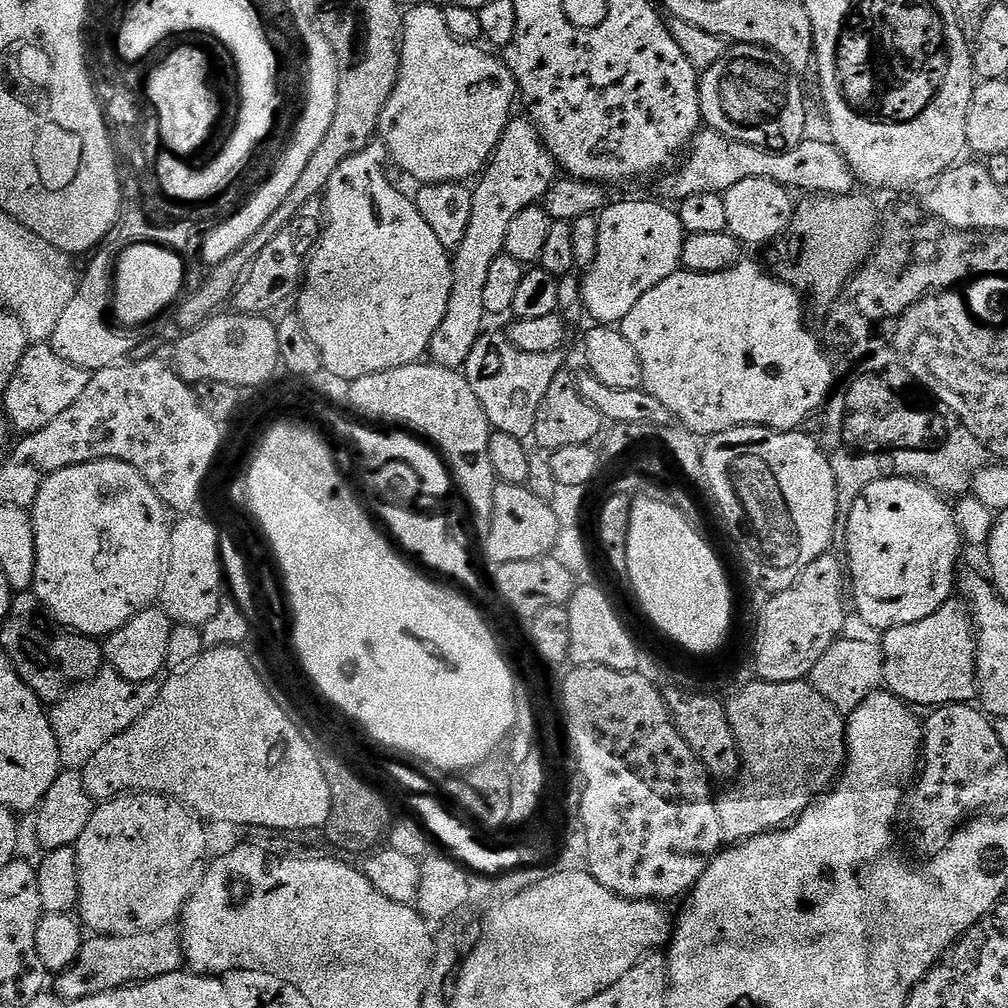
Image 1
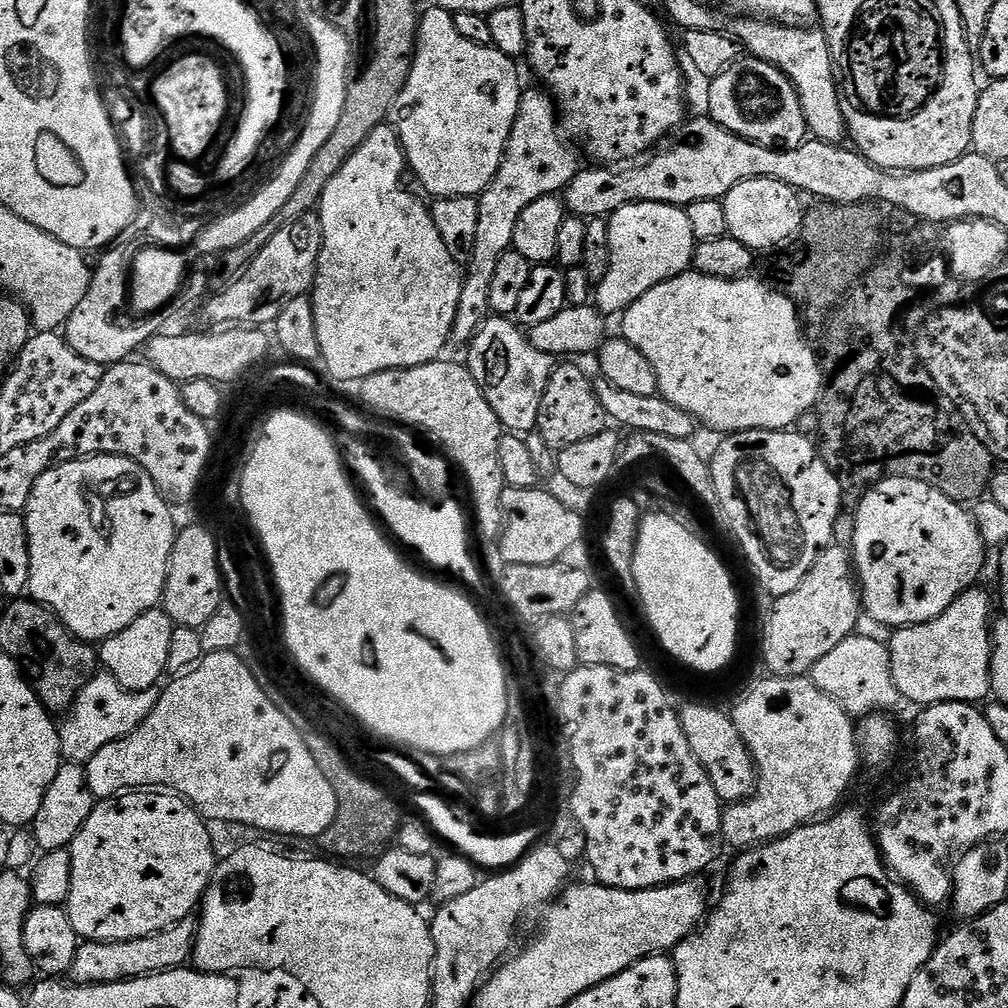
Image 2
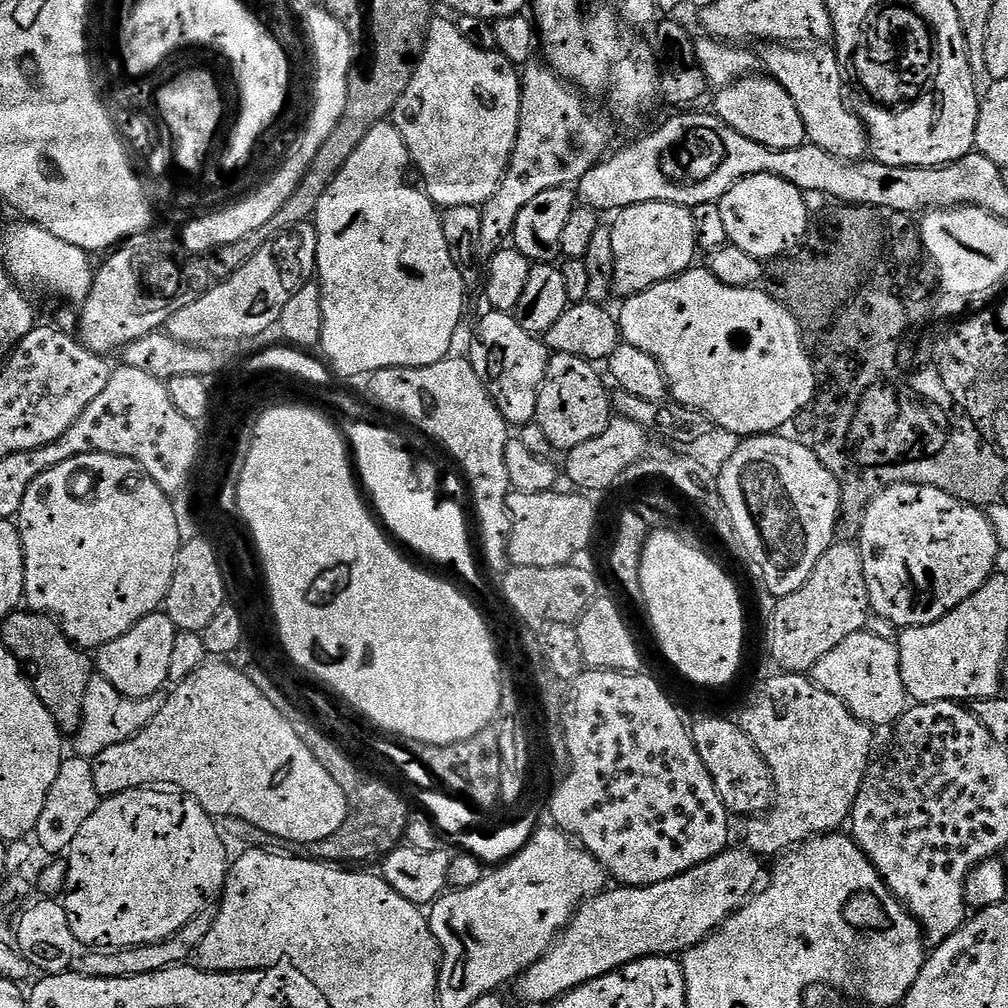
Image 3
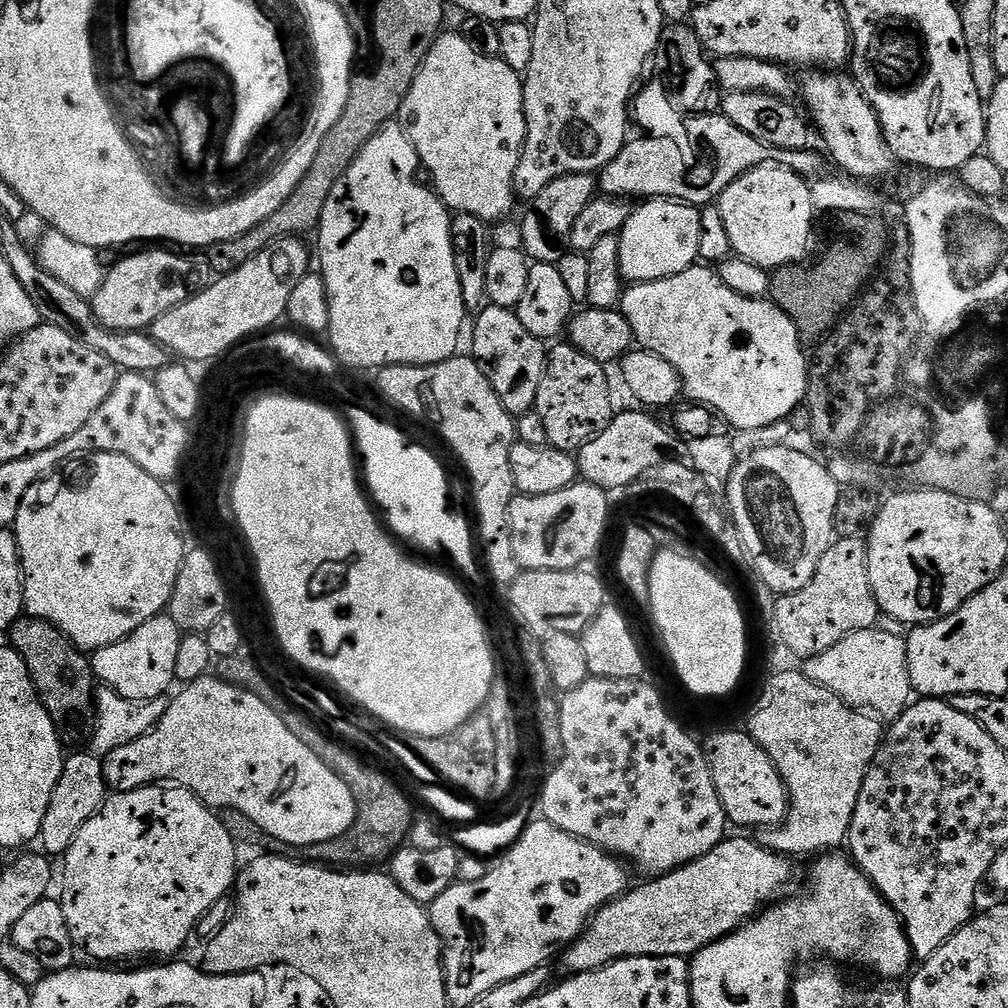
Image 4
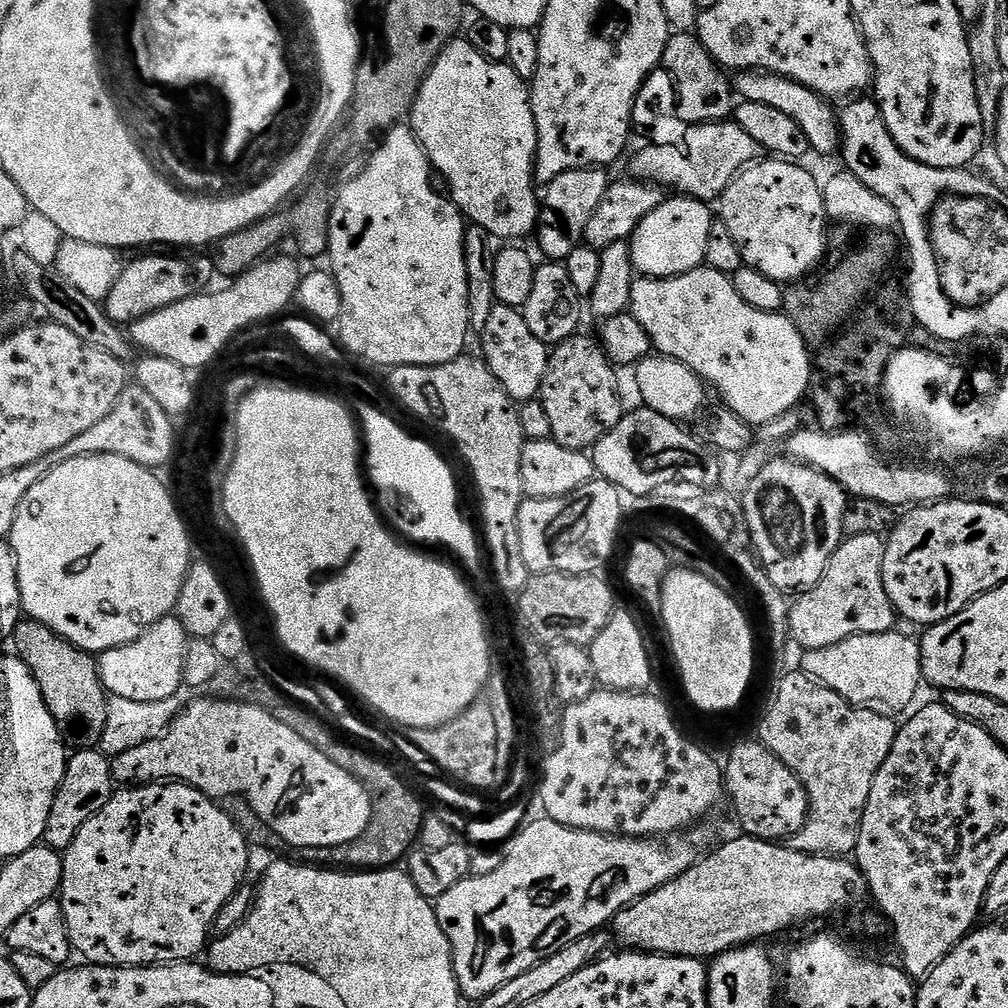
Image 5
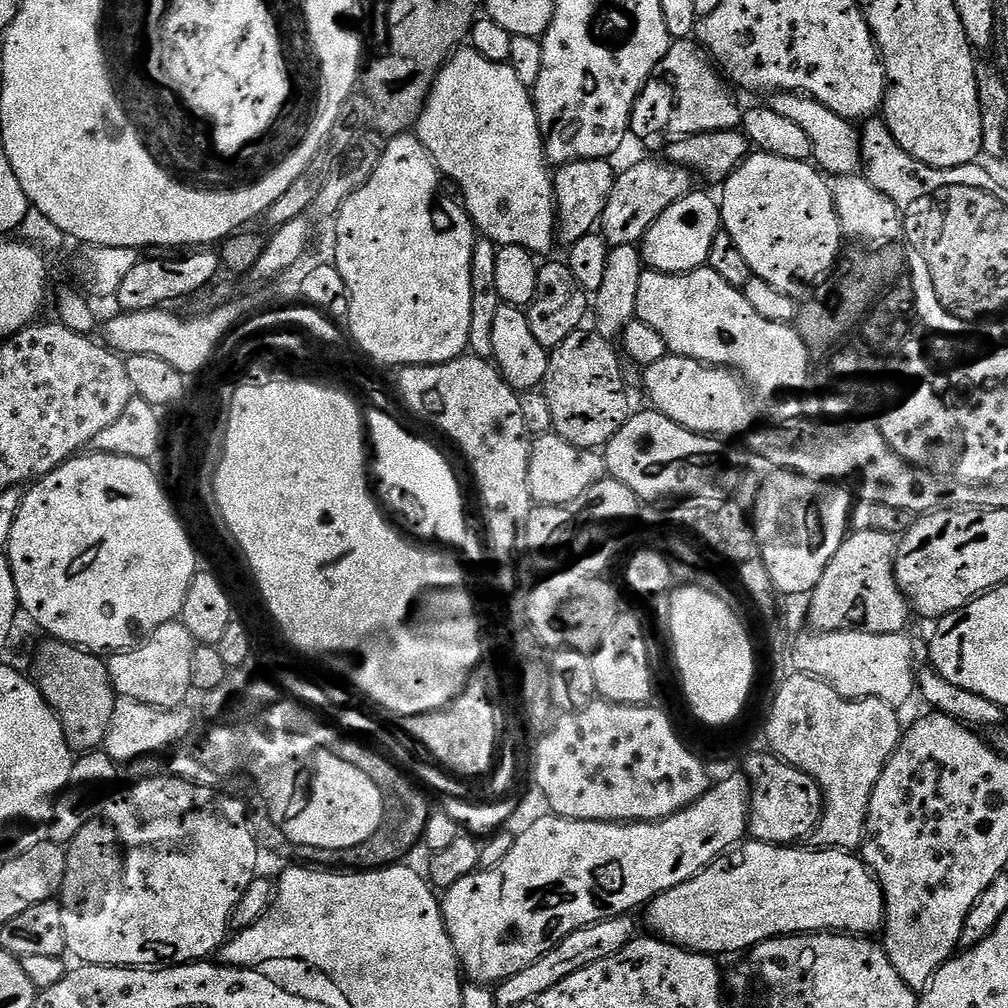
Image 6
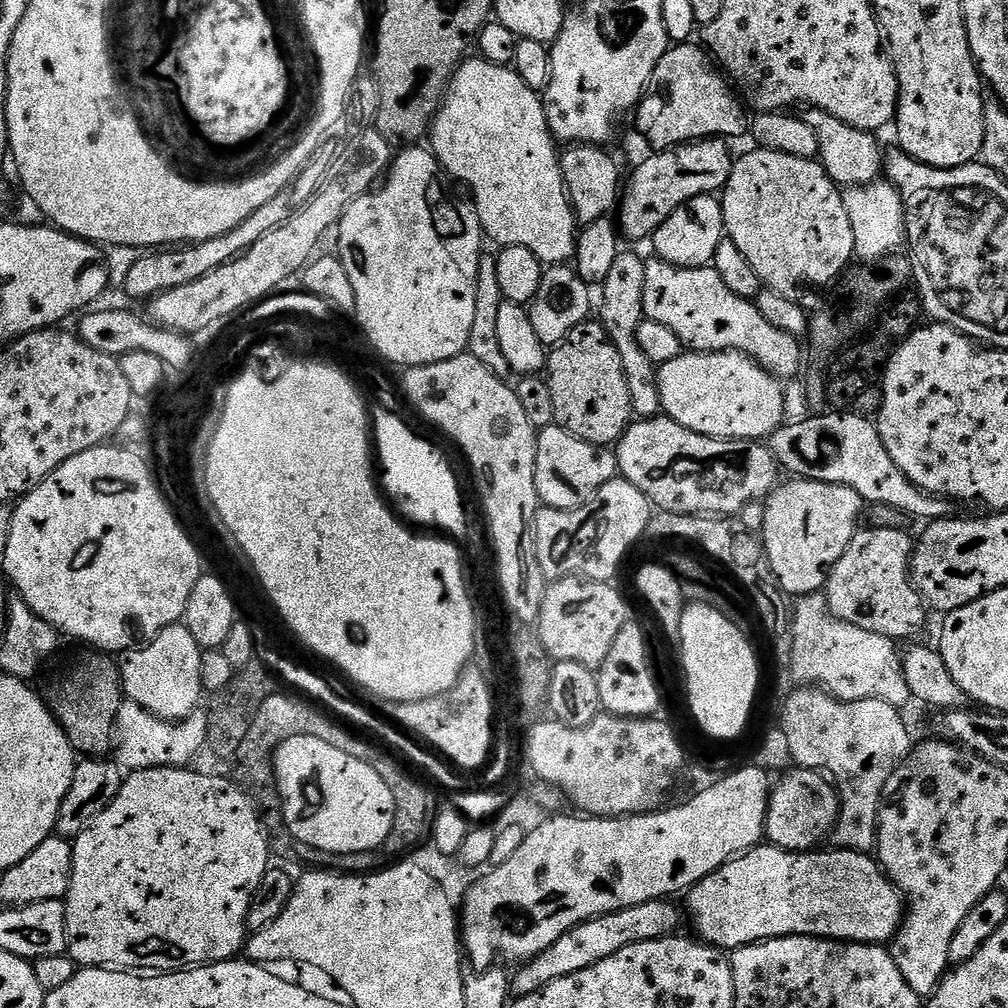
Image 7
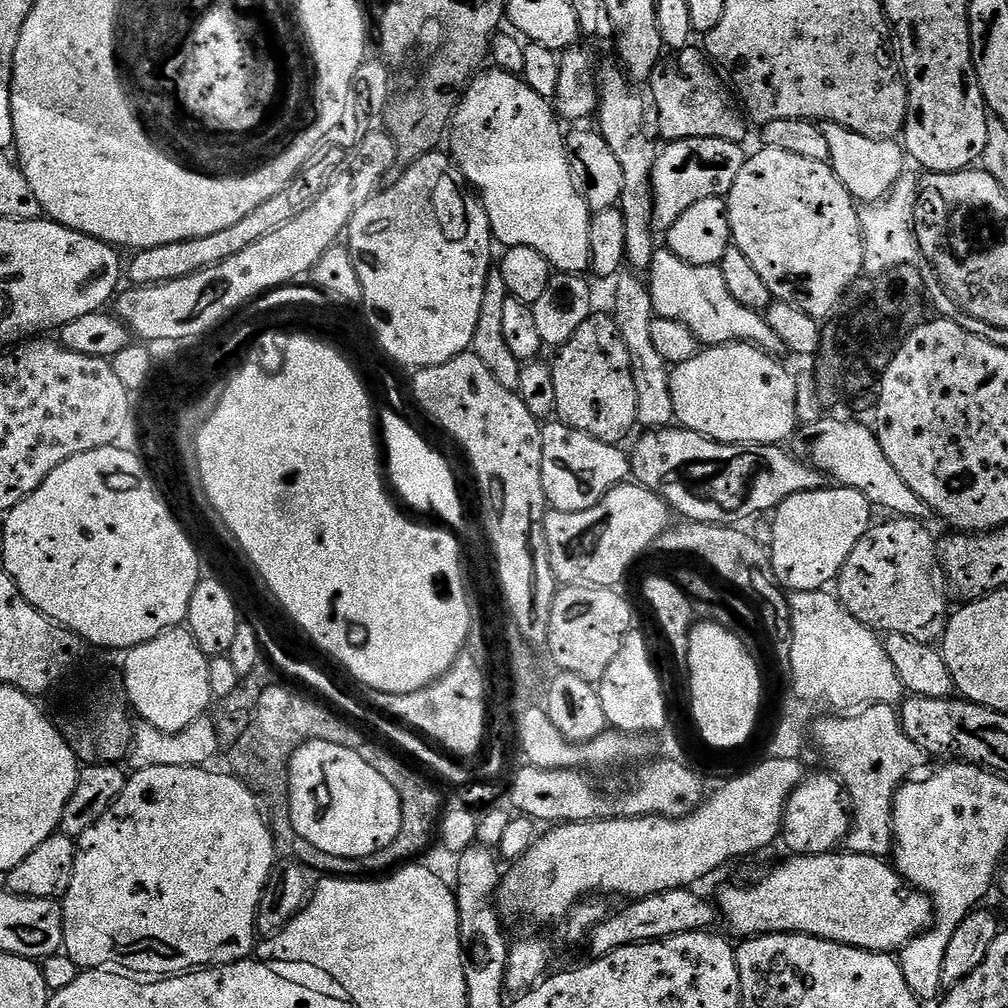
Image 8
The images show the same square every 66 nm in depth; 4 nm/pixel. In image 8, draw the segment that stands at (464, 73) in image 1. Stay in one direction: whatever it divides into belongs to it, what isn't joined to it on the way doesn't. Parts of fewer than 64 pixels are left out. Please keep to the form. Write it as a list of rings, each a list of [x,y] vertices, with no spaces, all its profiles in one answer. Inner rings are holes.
[[[499,70],[488,71],[481,71],[473,78],[456,107],[450,125],[450,155],[461,177],[477,188],[475,191],[484,206],[497,245],[504,244],[505,249],[530,246],[530,250],[538,250],[538,254],[542,254],[542,258],[546,258],[557,273],[587,273],[592,263],[592,213],[572,181],[564,145],[565,133],[560,132],[558,113],[549,100],[534,94],[534,90],[530,90],[528,83],[521,77]]]

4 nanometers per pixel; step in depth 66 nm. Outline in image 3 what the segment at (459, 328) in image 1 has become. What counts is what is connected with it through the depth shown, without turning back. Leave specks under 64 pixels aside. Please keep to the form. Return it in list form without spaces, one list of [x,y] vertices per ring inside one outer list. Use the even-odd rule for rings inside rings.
[[[533,58],[523,65],[518,138],[499,192],[480,208],[481,253],[500,251],[512,235],[512,227],[519,212],[534,198],[538,198],[538,194],[555,188],[579,185],[586,170],[590,170],[609,155],[608,139],[612,132],[606,121],[592,116],[583,95],[585,93],[579,87],[562,79],[543,59]]]

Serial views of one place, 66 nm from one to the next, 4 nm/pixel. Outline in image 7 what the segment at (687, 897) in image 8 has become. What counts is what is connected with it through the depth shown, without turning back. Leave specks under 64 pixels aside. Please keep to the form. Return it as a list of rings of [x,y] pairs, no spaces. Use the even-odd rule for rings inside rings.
[[[667,899],[651,900],[638,906],[630,906],[626,910],[611,912],[605,916],[598,916],[595,920],[587,920],[585,924],[579,924],[572,928],[554,946],[542,950],[542,954],[532,957],[531,960],[521,963],[517,972],[513,971],[510,976],[510,992],[513,997],[529,996],[542,986],[554,982],[558,978],[566,978],[578,974],[578,970],[586,970],[602,958],[610,958],[618,950],[626,946],[634,946],[638,942],[650,942],[661,940],[664,936],[671,936],[677,931],[676,928],[682,920],[682,912],[672,905]]]

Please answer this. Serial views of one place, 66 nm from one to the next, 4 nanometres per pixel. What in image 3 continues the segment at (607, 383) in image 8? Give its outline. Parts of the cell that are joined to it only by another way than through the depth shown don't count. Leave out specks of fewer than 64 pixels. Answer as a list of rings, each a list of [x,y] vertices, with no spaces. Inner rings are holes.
[[[557,352],[549,355],[546,374],[542,378],[542,386],[538,390],[538,410],[534,423],[542,426],[546,439],[557,453],[573,452],[582,442],[590,442],[590,438],[598,438],[610,426],[614,418],[614,400],[608,396],[608,388],[604,385],[605,377],[591,360],[583,360],[574,354]]]

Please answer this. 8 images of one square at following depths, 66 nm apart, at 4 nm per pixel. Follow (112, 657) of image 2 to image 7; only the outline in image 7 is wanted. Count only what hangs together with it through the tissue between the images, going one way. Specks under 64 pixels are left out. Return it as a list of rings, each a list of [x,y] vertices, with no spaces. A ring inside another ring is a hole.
[[[181,622],[163,628],[153,640],[131,649],[123,657],[120,680],[124,684],[125,697],[163,720],[185,720],[195,708],[201,707],[205,695],[203,657],[204,652],[200,644],[194,642],[194,634],[190,634],[187,624]]]

